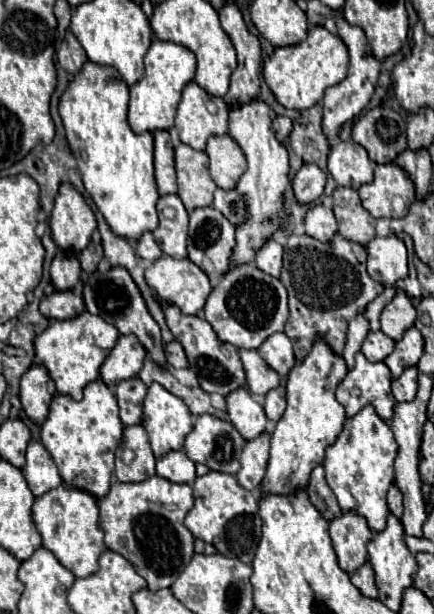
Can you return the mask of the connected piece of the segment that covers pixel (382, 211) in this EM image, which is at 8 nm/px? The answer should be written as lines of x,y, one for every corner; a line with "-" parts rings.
394,163
376,165
374,181
368,185
362,185
358,193
360,193
362,205
370,211
374,219
392,217
392,199
396,195
400,195
406,201
406,205
414,203
414,183

